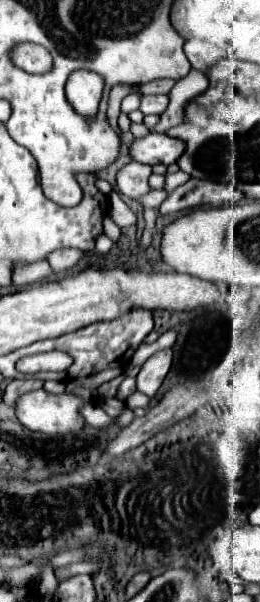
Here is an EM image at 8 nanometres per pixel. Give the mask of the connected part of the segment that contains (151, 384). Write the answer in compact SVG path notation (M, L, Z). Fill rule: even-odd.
M163 350L153 354L141 368L141 372L137 374L137 390L147 394L149 398L155 396L155 392L159 390L159 386L163 384L169 368L171 368L171 358L173 352L171 350Z

